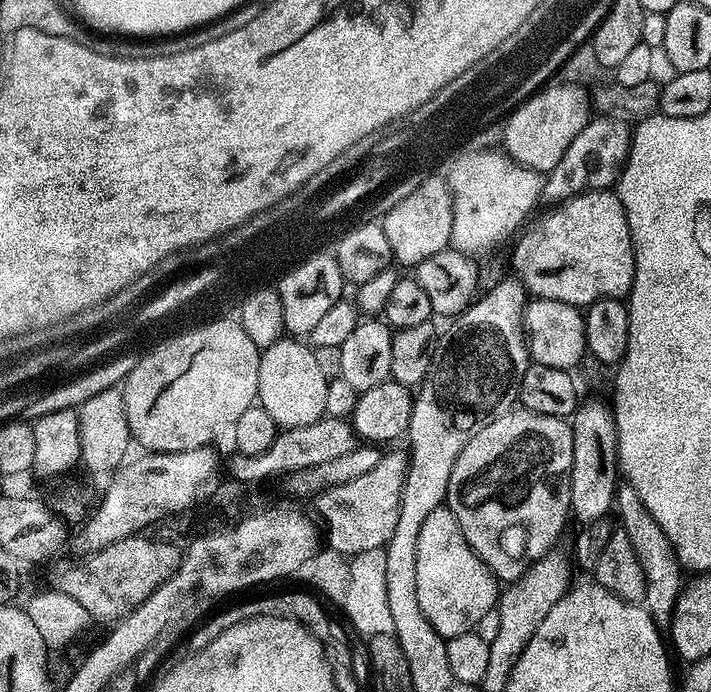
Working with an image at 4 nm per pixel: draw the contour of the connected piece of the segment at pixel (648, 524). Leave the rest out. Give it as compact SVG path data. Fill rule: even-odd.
M617 483L614 512L615 515L620 515L619 527L626 534L626 538L630 538L630 546L634 546L634 554L638 554L638 562L644 571L646 594L642 601L643 607L648 609L657 628L667 629L672 623L672 611L682 587L682 579L680 580L681 562L672 549L670 538L666 538L662 526L658 526L658 522L654 522L650 510L646 510L638 490L634 490L632 484Z

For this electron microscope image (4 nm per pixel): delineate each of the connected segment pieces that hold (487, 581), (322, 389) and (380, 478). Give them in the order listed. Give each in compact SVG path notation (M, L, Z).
M446 506L430 510L426 522L422 522L422 531L418 534L416 581L422 614L438 635L445 638L473 631L478 618L498 604L496 577L480 561L470 542L466 542L458 518L454 518Z
M281 338L260 353L256 391L259 407L264 408L281 429L306 426L324 416L328 381L307 343L304 345L296 338Z
M388 452L382 456L374 470L355 478L352 482L331 489L330 495L324 500L329 512L342 506L344 512L353 516L359 525L358 534L353 537L343 537L341 530L336 530L335 541L339 548L359 549L364 552L367 548L384 548L387 545L394 534L394 526L398 526L400 495L404 489L404 475L408 472L408 462L407 455L399 456L396 452Z

